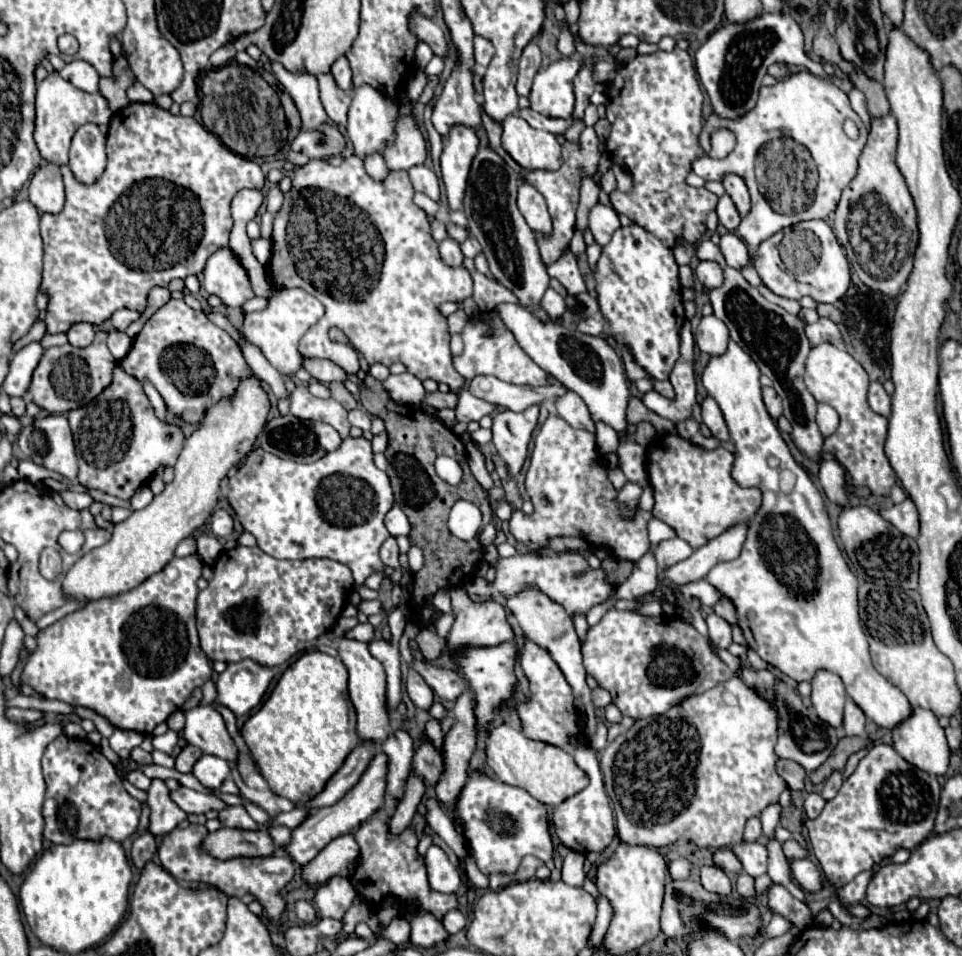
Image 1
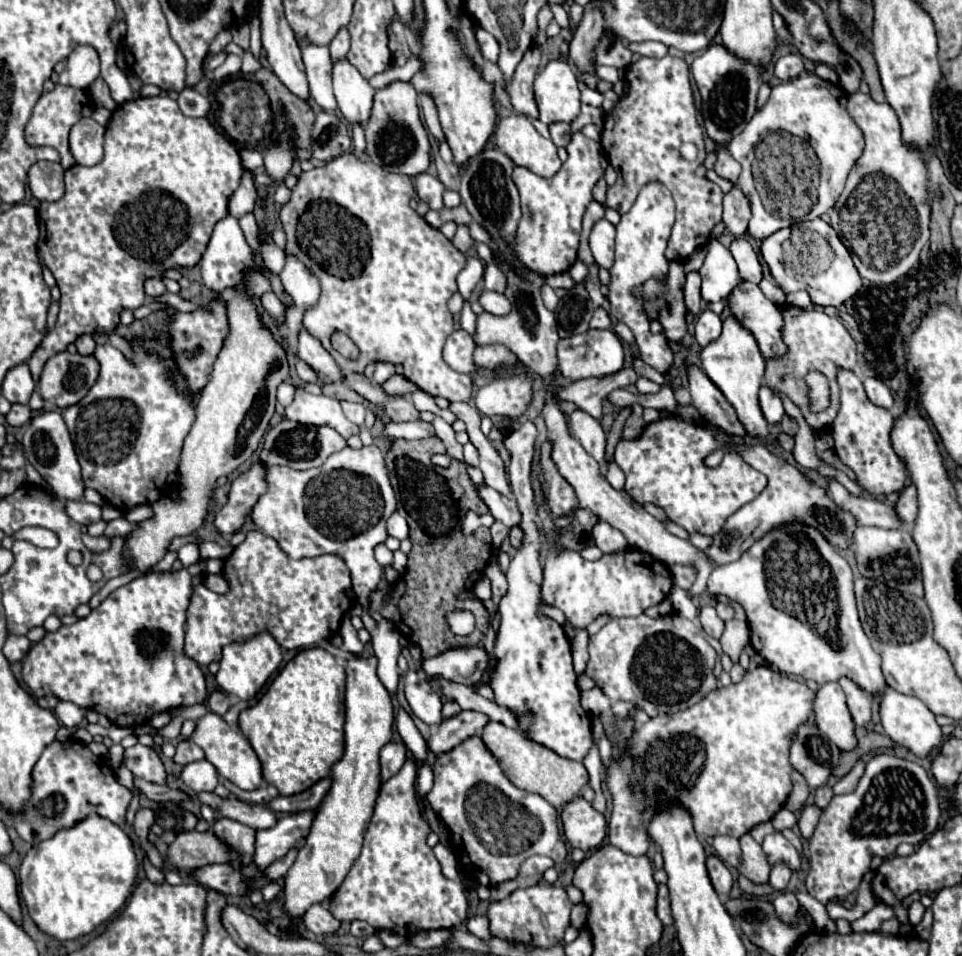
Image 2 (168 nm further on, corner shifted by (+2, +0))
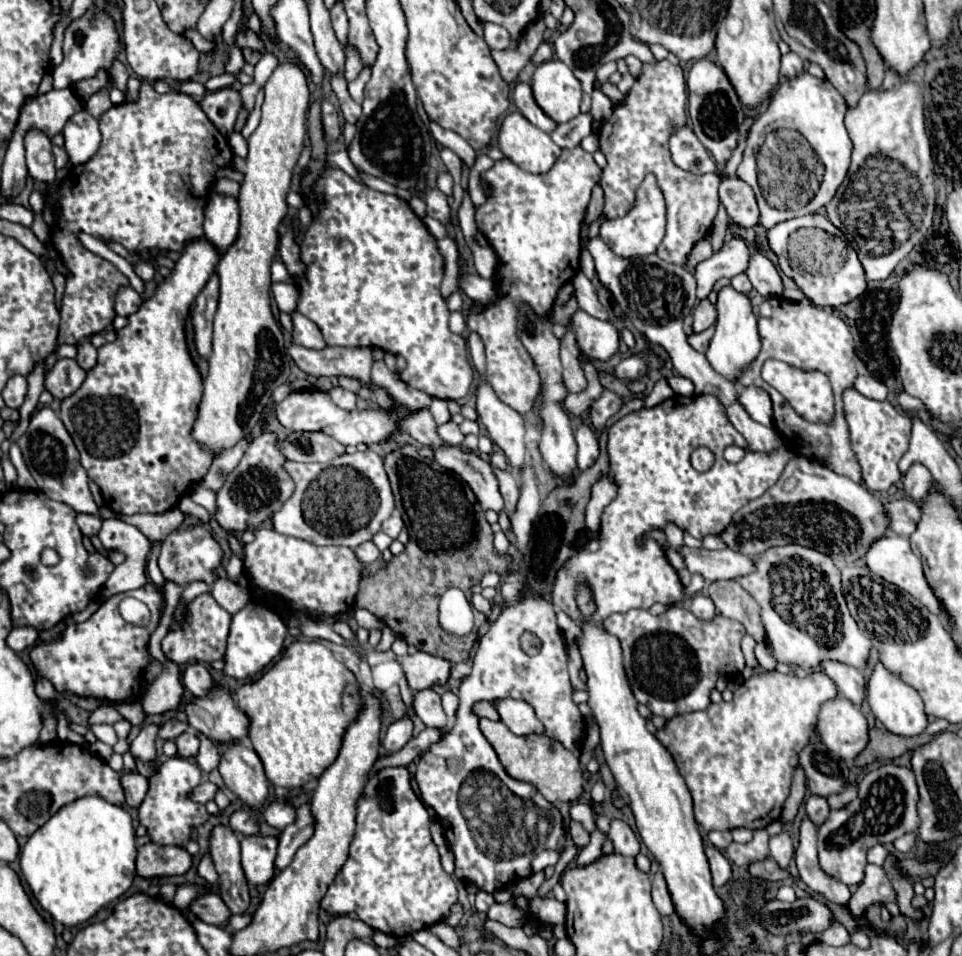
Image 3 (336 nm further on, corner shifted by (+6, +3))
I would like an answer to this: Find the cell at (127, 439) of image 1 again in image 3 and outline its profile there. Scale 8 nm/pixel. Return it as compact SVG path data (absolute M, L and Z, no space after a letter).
M205 238L189 242L175 270L157 288L155 296L145 300L141 308L129 316L129 324L117 330L115 342L97 350L97 364L87 372L83 386L61 402L59 416L81 454L81 464L87 476L101 488L105 506L117 514L159 514L173 508L177 500L207 474L213 462L213 456L191 438L191 426L203 388L201 376L187 352L183 326L195 296L215 272L219 258L217 250Z

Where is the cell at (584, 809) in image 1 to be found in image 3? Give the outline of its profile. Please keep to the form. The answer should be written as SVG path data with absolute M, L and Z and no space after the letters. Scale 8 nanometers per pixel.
M571 820L571 824L569 824L569 834L571 834L577 848L583 848L589 844L589 832L575 820Z

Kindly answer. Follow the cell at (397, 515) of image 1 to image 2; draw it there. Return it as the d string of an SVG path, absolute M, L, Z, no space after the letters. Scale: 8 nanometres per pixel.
M393 513L387 521L387 531L391 537L397 537L397 539L407 539L409 535L409 527L407 527L407 521L399 515L399 513Z

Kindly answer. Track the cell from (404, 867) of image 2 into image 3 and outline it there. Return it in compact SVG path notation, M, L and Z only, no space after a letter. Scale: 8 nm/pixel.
M405 766L383 768L365 786L365 792L359 800L357 808L357 830L351 842L349 858L341 872L337 874L335 882L329 886L321 906L333 914L343 916L355 912L359 920L379 932L387 932L389 936L403 938L411 936L417 930L429 928L441 920L445 920L451 912L451 906L457 904L457 882L449 876L439 862L437 846L429 834L429 814L423 802L415 796L411 788L411 774Z

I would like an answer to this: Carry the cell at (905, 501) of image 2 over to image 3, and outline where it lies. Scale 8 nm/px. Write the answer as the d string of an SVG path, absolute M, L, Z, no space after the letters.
M913 464L903 476L903 488L905 488L907 498L919 502L927 494L931 482L933 482L931 472L923 464Z

